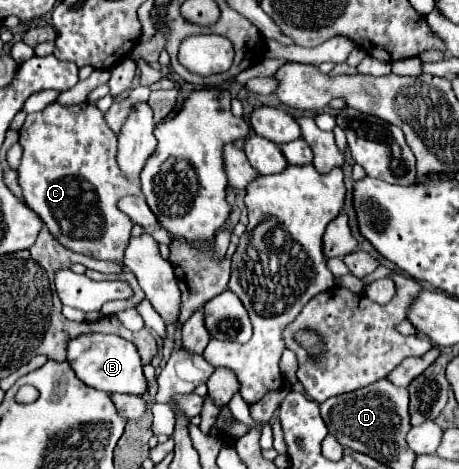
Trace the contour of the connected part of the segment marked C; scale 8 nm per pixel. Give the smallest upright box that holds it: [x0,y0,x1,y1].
[17,100,137,266]

